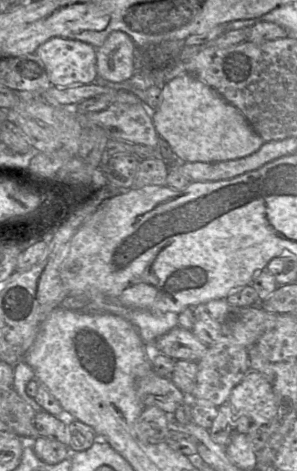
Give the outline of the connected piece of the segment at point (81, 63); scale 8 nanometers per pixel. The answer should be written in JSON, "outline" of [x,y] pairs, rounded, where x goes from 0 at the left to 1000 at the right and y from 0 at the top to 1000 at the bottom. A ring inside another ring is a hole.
{"outline":[[[178,79],[118,113],[145,130],[175,183],[303,178],[330,168],[323,102],[296,91]]]}

